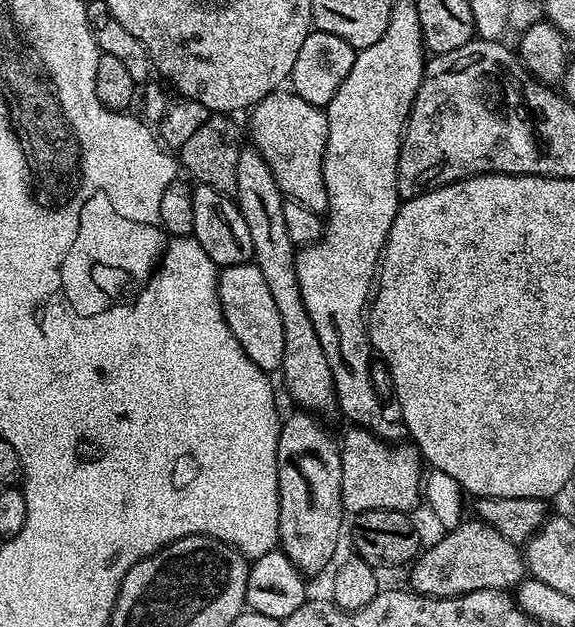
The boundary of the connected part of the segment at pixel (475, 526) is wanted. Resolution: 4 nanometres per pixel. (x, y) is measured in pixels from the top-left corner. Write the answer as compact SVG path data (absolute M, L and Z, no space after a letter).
M463 520L411 563L407 585L425 598L453 598L479 590L511 591L526 577L524 555L515 542L479 520Z

